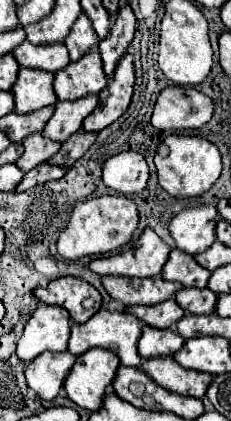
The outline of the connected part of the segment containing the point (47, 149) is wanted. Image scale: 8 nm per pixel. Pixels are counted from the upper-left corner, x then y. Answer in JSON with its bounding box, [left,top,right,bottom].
[16,133,60,173]

